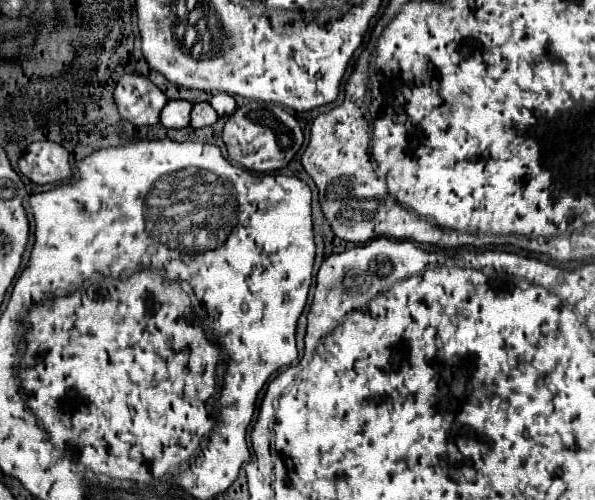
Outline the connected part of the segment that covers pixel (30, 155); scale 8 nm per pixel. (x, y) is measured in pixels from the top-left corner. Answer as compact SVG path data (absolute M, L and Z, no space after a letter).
M32 142L18 160L20 172L36 184L56 184L74 176L70 154L56 142Z

